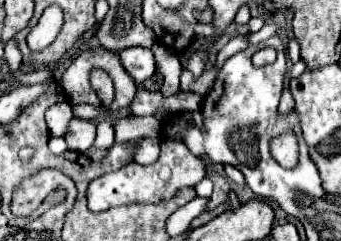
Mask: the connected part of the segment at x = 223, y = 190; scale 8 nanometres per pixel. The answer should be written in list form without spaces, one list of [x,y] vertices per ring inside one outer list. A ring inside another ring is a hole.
[[[209,172],[209,180],[213,182],[213,196],[211,196],[209,202],[207,202],[205,212],[215,210],[215,208],[217,208],[219,204],[223,204],[223,202],[227,200],[227,196],[229,196],[229,182],[227,182],[227,178],[225,178],[223,174]]]

